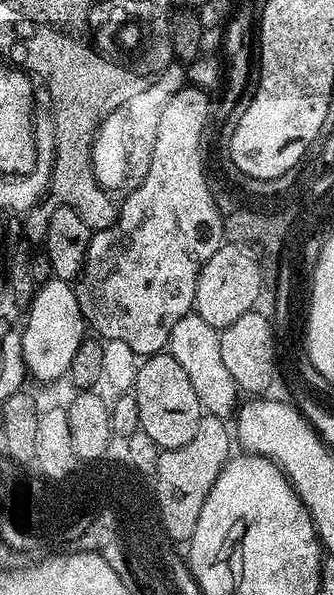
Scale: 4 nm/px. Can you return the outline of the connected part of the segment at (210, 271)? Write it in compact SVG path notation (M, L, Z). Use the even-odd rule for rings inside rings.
M225 244L210 256L210 260L206 260L194 292L194 312L202 316L210 328L225 330L238 320L238 316L246 316L246 312L254 309L258 292L266 285L266 278L260 275L259 264L248 253L247 249L237 245Z

